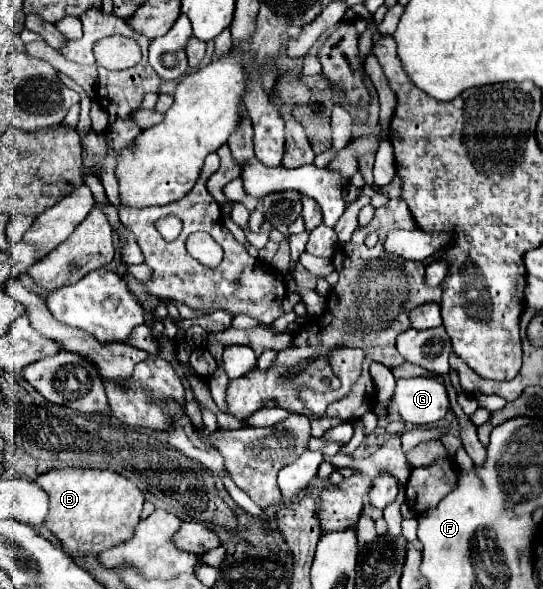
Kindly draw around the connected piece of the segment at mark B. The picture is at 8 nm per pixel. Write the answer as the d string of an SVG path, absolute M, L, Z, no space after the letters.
M61 468L35 478L35 484L49 496L47 530L71 552L103 552L113 544L131 538L135 524L141 520L143 492L127 478L111 470Z

